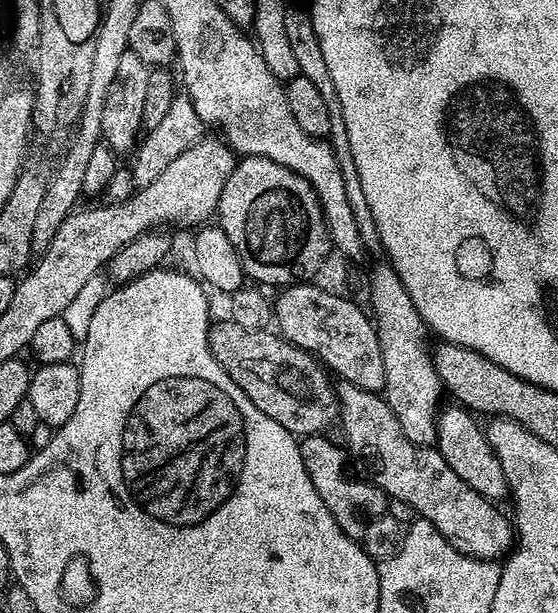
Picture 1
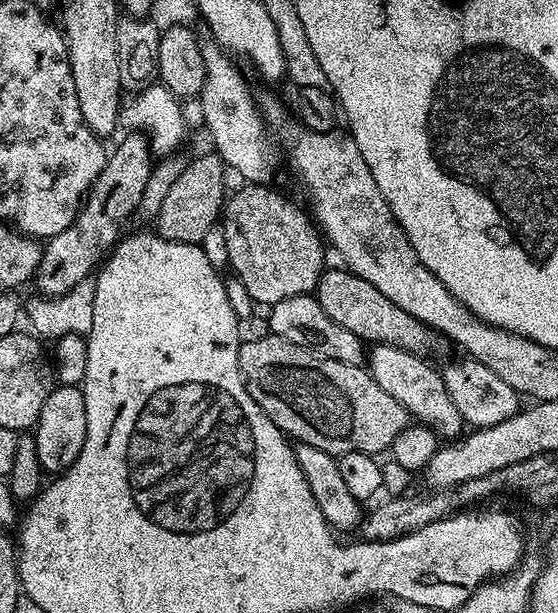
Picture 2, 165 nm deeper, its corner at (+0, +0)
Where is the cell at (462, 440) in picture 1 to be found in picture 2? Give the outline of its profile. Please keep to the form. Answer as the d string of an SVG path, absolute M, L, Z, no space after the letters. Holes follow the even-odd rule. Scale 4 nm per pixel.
M389 344L371 345L366 356L366 367L374 382L378 382L378 386L382 386L390 398L402 402L409 417L431 428L441 441L452 442L465 431L466 425L462 414L458 414L458 406L454 406L450 394L446 394L443 375L437 369L435 372L428 363L425 357L415 356Z

